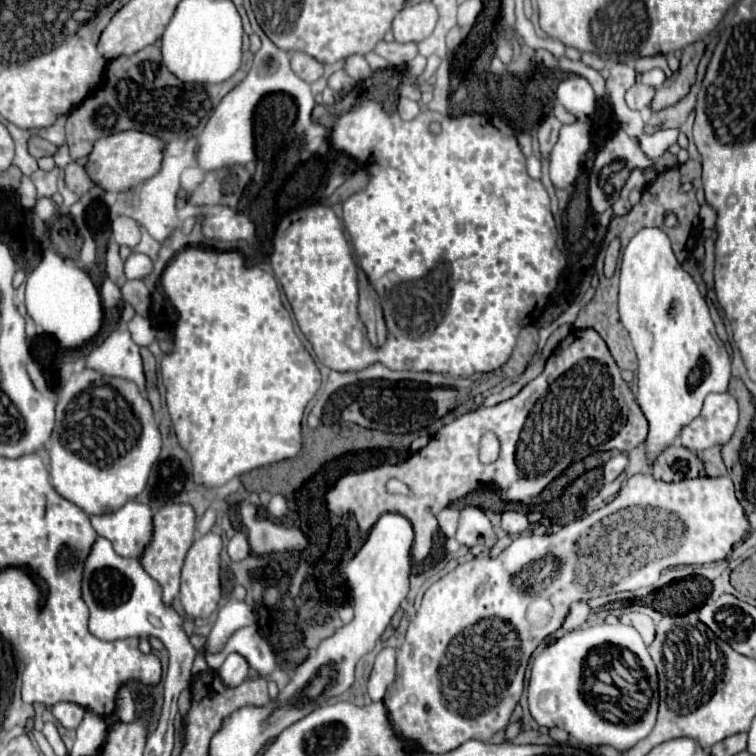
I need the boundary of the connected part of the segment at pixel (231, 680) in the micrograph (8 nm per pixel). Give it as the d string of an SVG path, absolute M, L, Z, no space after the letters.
M229 654L223 662L223 666L217 670L217 676L229 688L239 686L247 678L247 674L249 674L249 664L239 654Z

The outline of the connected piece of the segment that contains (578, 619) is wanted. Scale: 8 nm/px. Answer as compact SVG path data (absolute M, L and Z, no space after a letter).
M575 602L575 604L571 604L571 610L569 610L569 614L567 614L565 622L563 622L563 630L569 632L569 630L575 630L575 628L583 626L585 620L587 620L587 616L589 616L589 612L591 612L591 608L587 606L587 602Z

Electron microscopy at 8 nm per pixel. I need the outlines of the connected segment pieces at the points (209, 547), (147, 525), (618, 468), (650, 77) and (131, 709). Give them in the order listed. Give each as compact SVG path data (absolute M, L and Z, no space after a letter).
M207 532L205 536L197 538L189 548L181 572L181 594L179 594L187 616L207 618L217 608L221 598L221 556L219 556L221 548L223 548L223 540L215 532Z
M129 500L119 510L109 514L91 516L91 526L103 538L107 538L115 552L121 556L139 558L151 538L153 514L149 506Z
M621 452L613 454L605 464L605 482L613 482L625 468L627 468L627 456Z
M655 68L655 70L647 72L647 74L643 74L641 82L647 84L647 86L651 86L651 88L659 88L665 82L665 72L661 68Z
M127 686L121 690L115 716L117 716L121 722L133 722L133 720L137 720L137 708L135 708L133 696L131 696L131 692L127 690Z

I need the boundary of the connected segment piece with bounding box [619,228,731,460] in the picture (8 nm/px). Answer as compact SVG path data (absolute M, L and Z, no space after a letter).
M643 228L623 250L619 314L639 358L637 402L649 420L645 448L653 460L671 446L677 430L701 412L707 394L727 392L731 360L715 332L707 302L677 262L667 234L659 228Z

